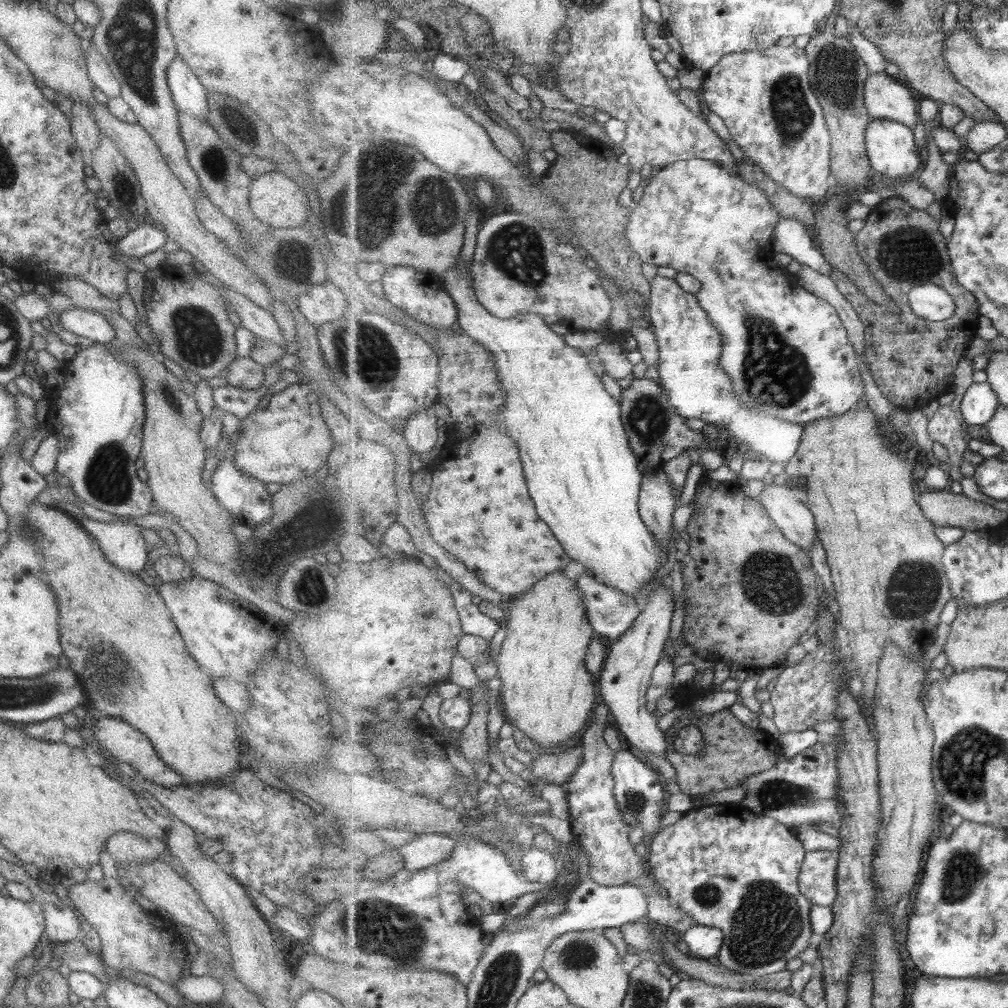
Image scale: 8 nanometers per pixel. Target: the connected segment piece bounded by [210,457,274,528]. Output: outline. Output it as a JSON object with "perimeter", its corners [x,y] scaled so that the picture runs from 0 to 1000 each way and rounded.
{"perimeter":[[[222,454],[216,462],[214,462],[210,471],[209,487],[213,490],[216,498],[228,510],[235,514],[237,519],[246,520],[246,523],[254,524],[256,520],[260,520],[270,514],[270,491],[266,489],[264,482],[259,476],[252,474],[240,466],[234,464],[231,454]]]}

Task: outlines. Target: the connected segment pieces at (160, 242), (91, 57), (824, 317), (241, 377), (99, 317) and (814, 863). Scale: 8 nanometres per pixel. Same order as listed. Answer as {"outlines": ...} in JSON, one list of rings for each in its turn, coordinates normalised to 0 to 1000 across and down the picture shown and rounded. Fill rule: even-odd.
{"outlines":[[[[137,222],[136,226],[127,229],[125,234],[118,236],[117,247],[125,255],[143,255],[146,252],[161,246],[167,240],[165,229],[156,222]]],[[[91,40],[84,42],[82,54],[85,54],[86,72],[94,87],[103,91],[107,98],[117,97],[120,93],[118,79],[111,73],[101,56],[98,56],[99,52],[95,50]]],[[[687,158],[687,159],[675,159],[670,161],[663,166],[660,166],[658,169],[650,171],[646,176],[646,180],[644,184],[640,187],[640,192],[634,201],[630,202],[626,206],[626,215],[625,215],[625,223],[623,223],[623,236],[625,236],[625,240],[627,240],[627,246],[629,246],[630,250],[635,252],[637,259],[639,261],[651,263],[651,265],[665,265],[670,267],[672,270],[677,271],[681,270],[682,272],[687,272],[693,276],[693,278],[697,279],[698,287],[690,294],[693,295],[695,302],[697,302],[697,306],[704,311],[704,314],[706,318],[709,319],[709,323],[714,323],[714,329],[718,329],[718,337],[722,337],[722,341],[720,341],[720,349],[718,349],[718,365],[722,365],[722,369],[726,369],[726,377],[730,377],[730,389],[734,389],[735,399],[739,399],[741,403],[748,403],[745,405],[747,409],[758,410],[758,412],[766,411],[766,413],[778,413],[780,417],[786,417],[786,419],[796,419],[796,421],[802,421],[802,419],[808,419],[808,417],[812,417],[812,415],[819,415],[819,413],[829,413],[829,411],[839,411],[841,407],[845,407],[845,405],[849,405],[851,399],[854,399],[859,394],[859,381],[857,381],[857,375],[855,375],[855,367],[853,367],[853,361],[851,360],[852,350],[849,347],[848,341],[843,337],[842,328],[840,327],[840,323],[836,319],[836,315],[829,307],[829,303],[826,303],[824,300],[816,298],[810,294],[809,291],[804,290],[801,286],[798,286],[791,280],[791,275],[785,273],[781,266],[772,265],[770,260],[770,250],[768,248],[768,232],[770,232],[770,228],[774,219],[776,218],[776,211],[774,211],[774,207],[768,203],[768,199],[760,193],[758,188],[754,188],[752,183],[744,182],[744,180],[740,180],[737,174],[730,174],[730,172],[726,172],[724,168],[716,166],[712,160],[700,159],[700,158]]],[[[235,353],[226,363],[225,381],[241,386],[255,386],[262,379],[263,363],[250,354]]],[[[71,306],[61,311],[60,322],[69,330],[87,335],[93,340],[107,341],[114,337],[113,323],[97,309]]],[[[822,843],[801,847],[794,871],[795,885],[809,898],[827,899],[831,893],[832,846]]]]}

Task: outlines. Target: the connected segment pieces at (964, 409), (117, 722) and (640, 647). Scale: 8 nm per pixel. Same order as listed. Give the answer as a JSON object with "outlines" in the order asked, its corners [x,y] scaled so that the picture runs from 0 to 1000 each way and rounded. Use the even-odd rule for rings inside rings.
{"outlines":[[[[965,380],[959,387],[952,404],[952,410],[958,421],[980,423],[994,402],[991,392],[985,387],[985,381]]],[[[101,710],[92,721],[99,742],[103,746],[107,746],[118,757],[130,759],[142,774],[149,774],[151,777],[165,782],[188,778],[185,773],[177,769],[158,752],[150,735],[141,726],[119,711]]],[[[663,571],[663,576],[656,579],[653,585],[644,592],[644,597],[638,609],[634,611],[629,621],[626,622],[619,631],[608,637],[600,664],[593,672],[596,695],[601,696],[605,701],[609,714],[612,716],[624,740],[633,747],[650,748],[655,751],[661,751],[662,754],[664,754],[663,732],[660,724],[655,722],[654,712],[649,710],[649,707],[644,702],[643,685],[645,685],[645,681],[647,681],[647,673],[651,661],[653,661],[654,657],[659,653],[659,645],[661,645],[661,639],[665,634],[665,629],[667,629],[667,615],[669,615],[671,595],[669,594],[669,587],[664,578],[664,573]]]]}

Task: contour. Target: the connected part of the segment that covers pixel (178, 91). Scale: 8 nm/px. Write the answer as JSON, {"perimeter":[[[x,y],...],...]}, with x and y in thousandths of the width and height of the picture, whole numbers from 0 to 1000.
{"perimeter":[[[176,56],[165,69],[165,77],[176,107],[198,121],[203,119],[206,113],[206,89],[187,63]]]}

